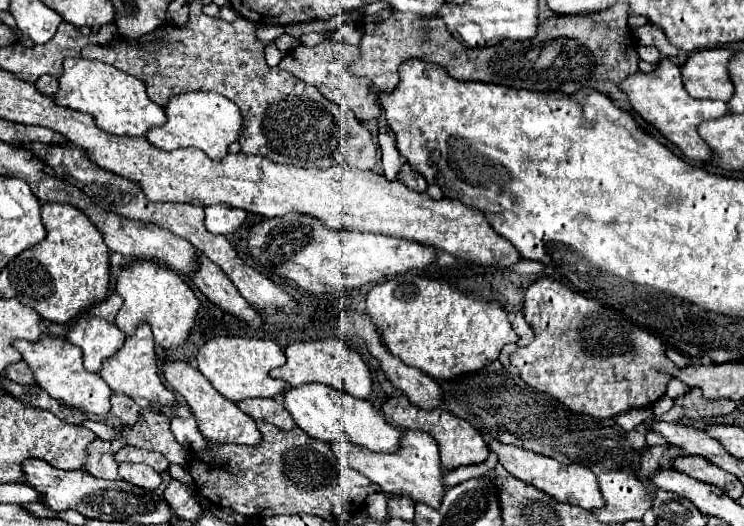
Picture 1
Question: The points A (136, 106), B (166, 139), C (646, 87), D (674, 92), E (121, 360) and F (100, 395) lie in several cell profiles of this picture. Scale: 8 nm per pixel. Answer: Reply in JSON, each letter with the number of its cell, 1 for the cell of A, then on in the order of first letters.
{"A":1,"B":2,"C":3,"D":3,"E":4,"F":5}

